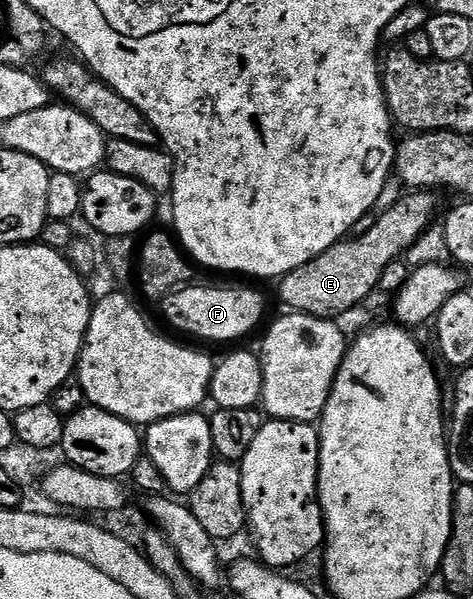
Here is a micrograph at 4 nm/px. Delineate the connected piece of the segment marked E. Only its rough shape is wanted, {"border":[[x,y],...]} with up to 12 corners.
{"border":[[414,190],[281,277],[290,312],[342,318],[430,232]]}

